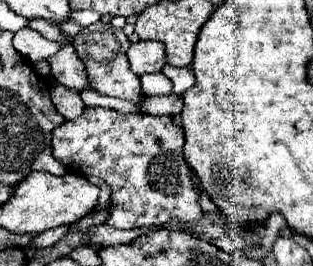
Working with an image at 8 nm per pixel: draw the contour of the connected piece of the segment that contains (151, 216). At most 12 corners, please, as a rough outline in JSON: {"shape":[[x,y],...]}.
{"shape":[[86,108],[54,158],[110,188],[108,226],[202,220],[172,116]]}

